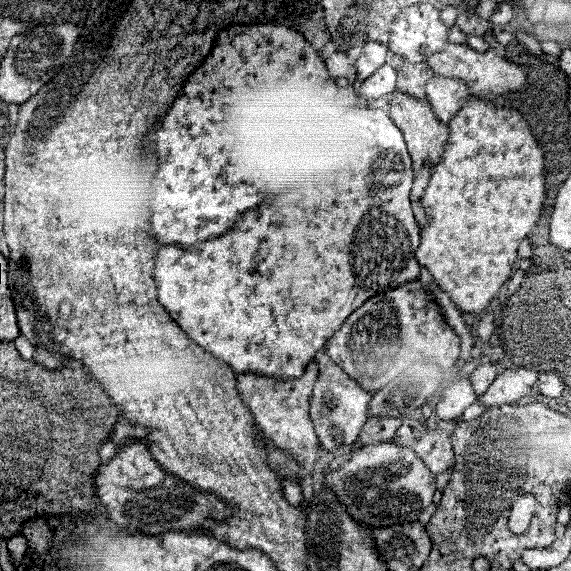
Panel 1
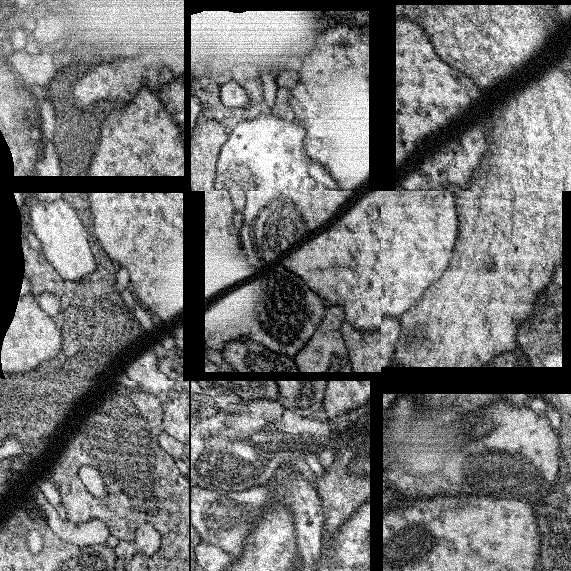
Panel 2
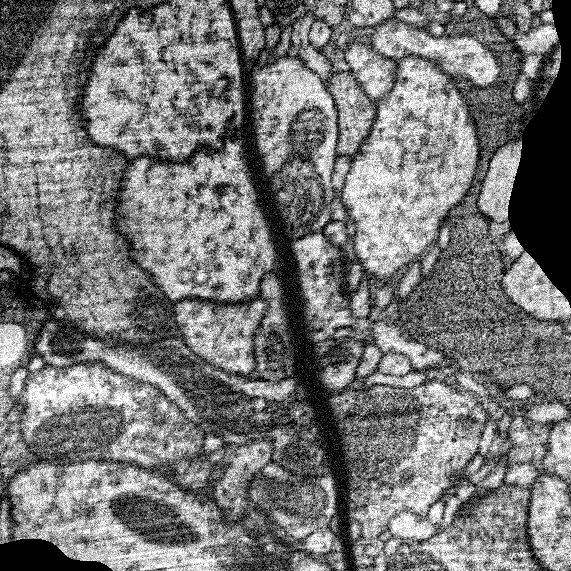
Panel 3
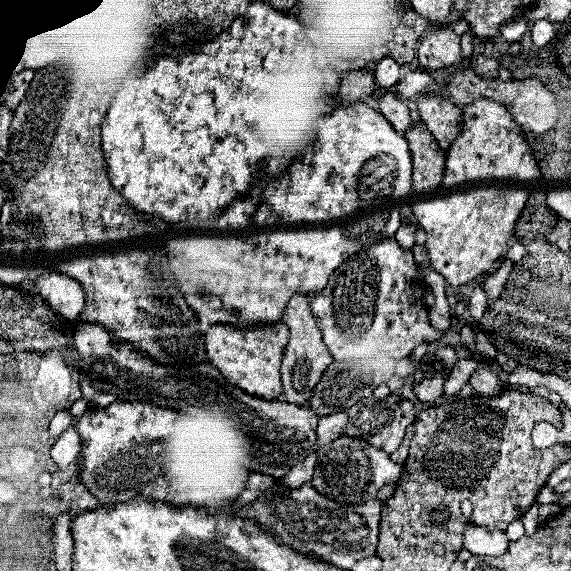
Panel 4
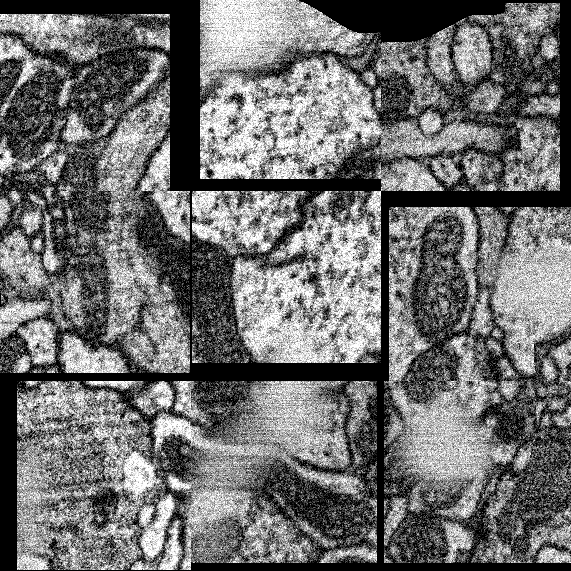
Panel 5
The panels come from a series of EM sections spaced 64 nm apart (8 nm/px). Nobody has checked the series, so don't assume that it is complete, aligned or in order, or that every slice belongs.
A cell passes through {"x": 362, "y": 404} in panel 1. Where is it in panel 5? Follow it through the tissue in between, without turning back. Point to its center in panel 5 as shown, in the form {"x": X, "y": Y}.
{"x": 370, "y": 424}

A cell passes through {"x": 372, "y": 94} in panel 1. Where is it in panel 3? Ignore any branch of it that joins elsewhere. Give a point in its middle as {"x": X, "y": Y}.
{"x": 319, "y": 36}

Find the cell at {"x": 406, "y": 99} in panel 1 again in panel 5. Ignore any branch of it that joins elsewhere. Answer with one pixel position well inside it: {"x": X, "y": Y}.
{"x": 494, "y": 224}

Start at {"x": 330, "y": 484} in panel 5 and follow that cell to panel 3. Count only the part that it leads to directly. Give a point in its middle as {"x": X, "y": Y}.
{"x": 310, "y": 438}

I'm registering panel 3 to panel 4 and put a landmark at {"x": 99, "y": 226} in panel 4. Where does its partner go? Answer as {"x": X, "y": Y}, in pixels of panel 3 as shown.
{"x": 63, "y": 151}

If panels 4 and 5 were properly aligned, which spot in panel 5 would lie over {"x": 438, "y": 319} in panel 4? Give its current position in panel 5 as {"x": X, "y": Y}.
{"x": 508, "y": 387}

